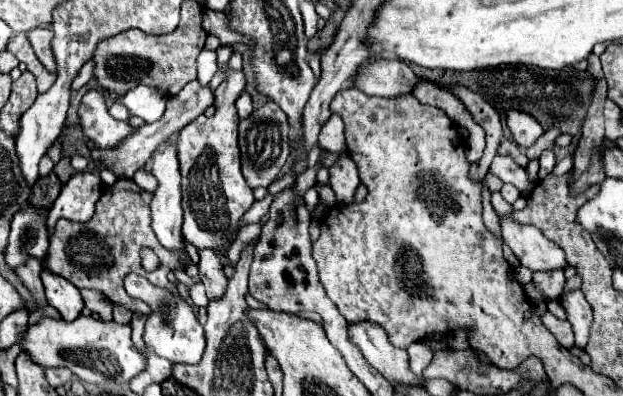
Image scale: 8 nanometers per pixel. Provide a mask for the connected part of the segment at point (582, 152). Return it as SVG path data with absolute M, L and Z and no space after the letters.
M595 54L589 56L589 72L597 78L597 90L593 94L593 106L583 124L579 146L573 154L573 168L569 170L569 192L571 196L583 194L591 184L599 184L605 174L599 162L599 146L603 144L603 102L607 98L607 82L603 78L601 62Z

